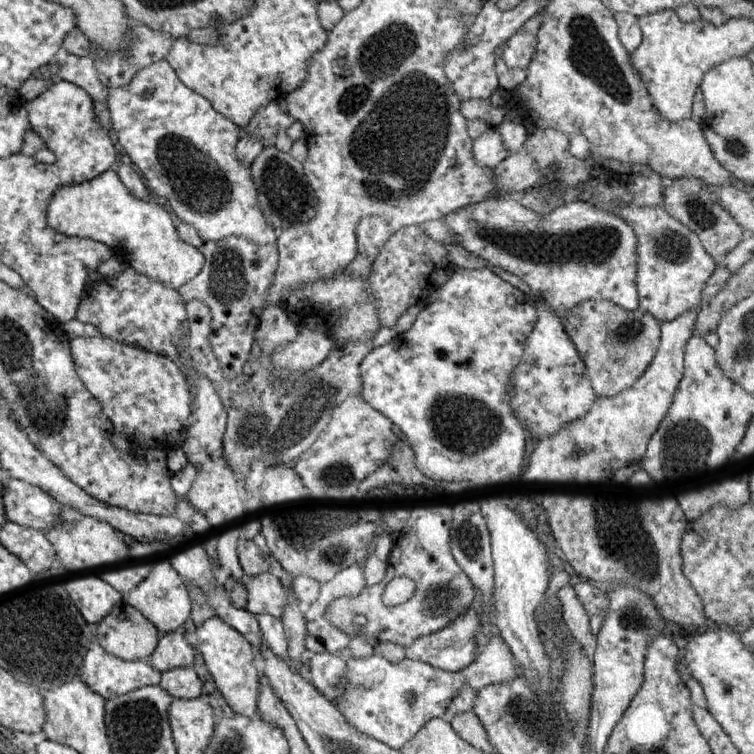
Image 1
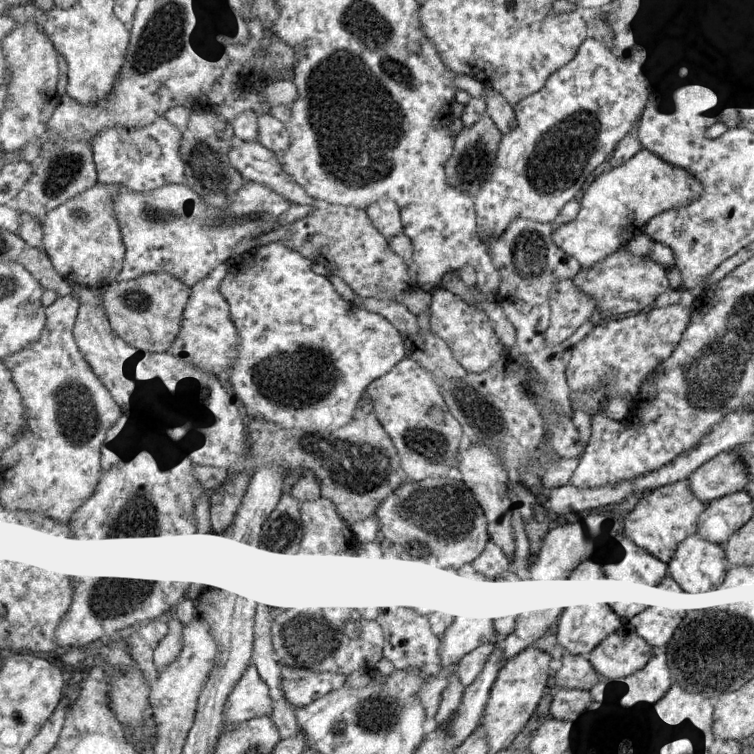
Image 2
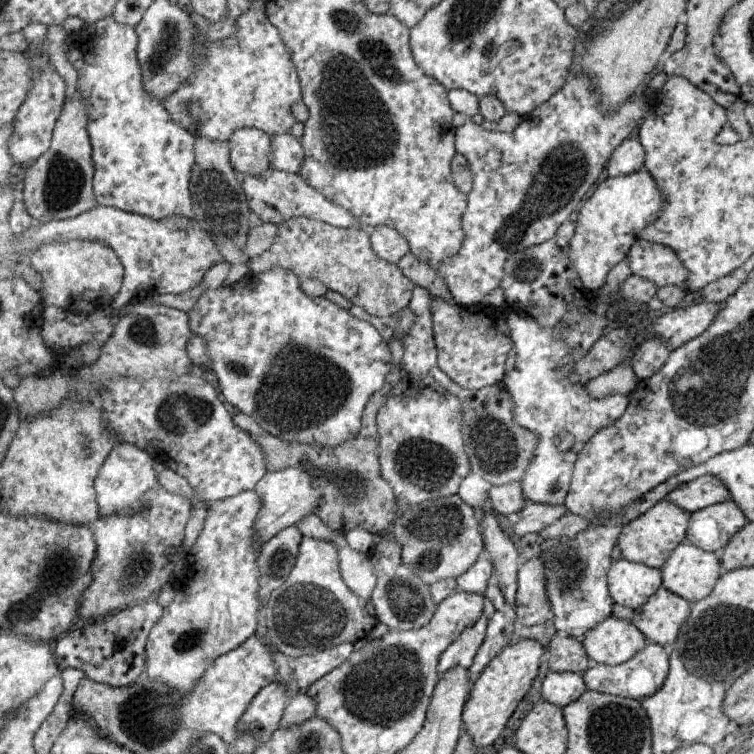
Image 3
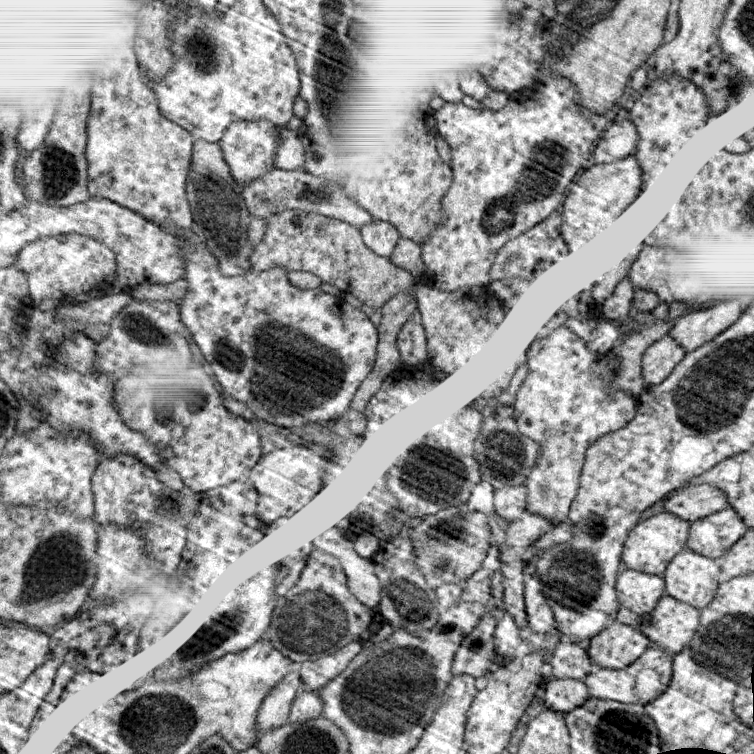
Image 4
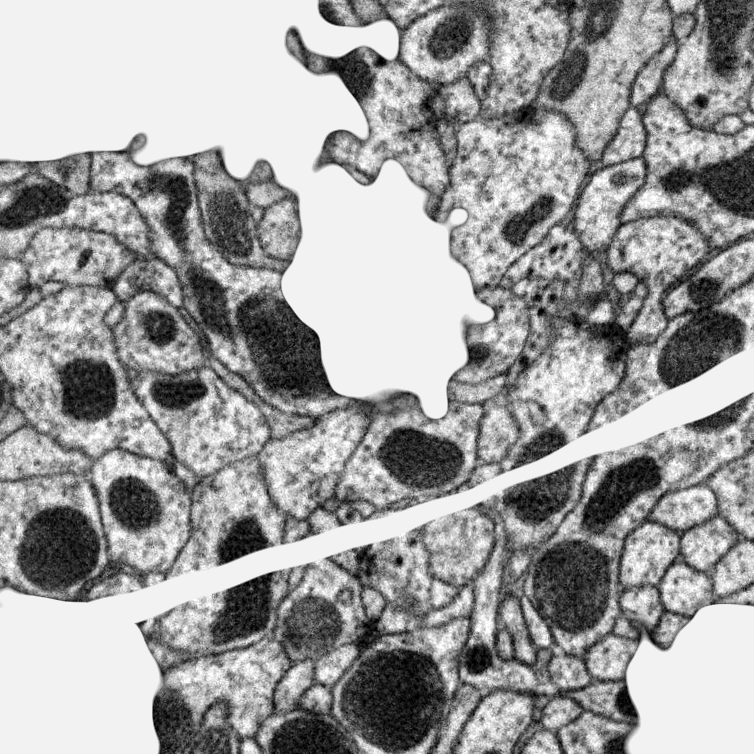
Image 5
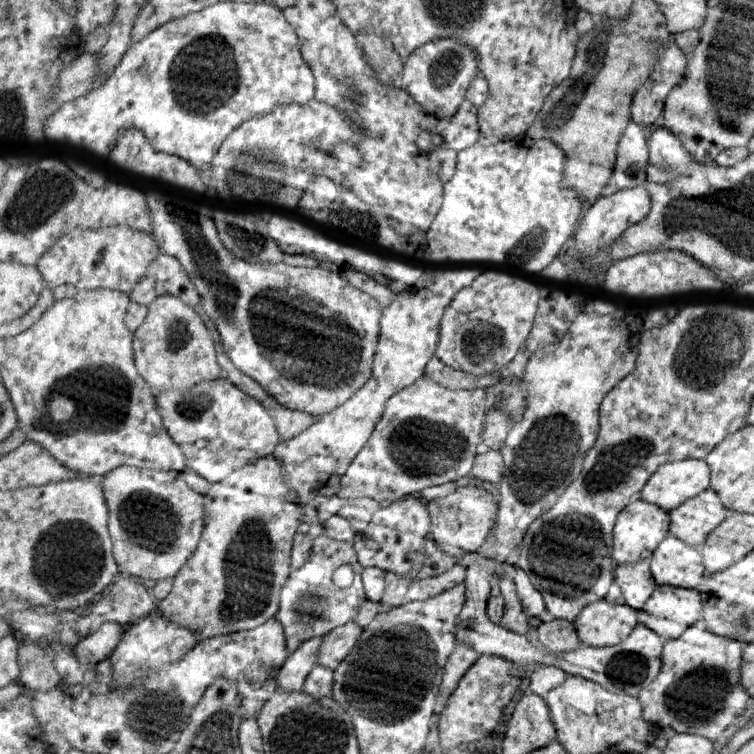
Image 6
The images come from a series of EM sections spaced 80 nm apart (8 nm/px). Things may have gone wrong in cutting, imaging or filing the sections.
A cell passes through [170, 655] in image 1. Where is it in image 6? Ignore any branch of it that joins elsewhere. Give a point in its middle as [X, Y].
[560, 636]

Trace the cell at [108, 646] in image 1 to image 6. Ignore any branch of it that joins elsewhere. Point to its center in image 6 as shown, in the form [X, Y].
[601, 624]

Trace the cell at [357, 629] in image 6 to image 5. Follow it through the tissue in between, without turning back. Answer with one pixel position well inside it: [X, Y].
[333, 666]

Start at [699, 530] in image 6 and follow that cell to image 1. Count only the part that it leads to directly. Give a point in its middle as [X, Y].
[29, 546]

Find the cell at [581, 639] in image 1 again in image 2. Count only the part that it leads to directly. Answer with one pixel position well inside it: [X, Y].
[170, 647]

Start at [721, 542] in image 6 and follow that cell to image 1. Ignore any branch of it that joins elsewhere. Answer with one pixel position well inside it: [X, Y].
[5, 575]

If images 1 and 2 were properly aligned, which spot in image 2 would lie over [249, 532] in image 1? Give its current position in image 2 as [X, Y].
[501, 538]

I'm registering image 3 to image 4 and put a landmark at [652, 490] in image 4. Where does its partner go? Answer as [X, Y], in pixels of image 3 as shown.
[645, 483]

